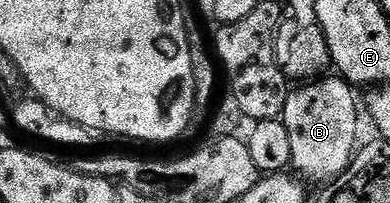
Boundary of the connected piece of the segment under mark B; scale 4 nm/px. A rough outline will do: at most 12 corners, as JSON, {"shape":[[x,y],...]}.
{"shape":[[339,76],[291,89],[280,117],[293,169],[327,183],[358,138]]}

